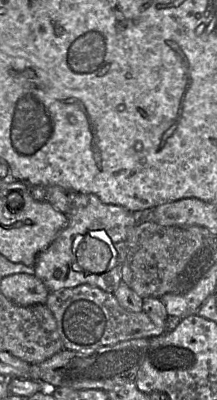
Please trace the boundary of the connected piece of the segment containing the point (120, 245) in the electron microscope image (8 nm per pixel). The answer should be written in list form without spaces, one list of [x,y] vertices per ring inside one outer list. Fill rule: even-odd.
[[[76,193],[71,209],[64,214],[68,218],[67,224],[54,241],[38,255],[34,276],[40,279],[50,292],[88,284],[113,293],[122,282],[122,266],[128,254],[128,237],[138,224],[134,214],[122,206],[106,204],[98,196],[85,193]],[[98,230],[104,230],[107,233],[116,249],[111,250],[112,259],[107,270],[101,274],[75,271],[72,266],[77,262],[76,250],[79,244],[85,235],[92,236],[89,234],[90,231]]]

